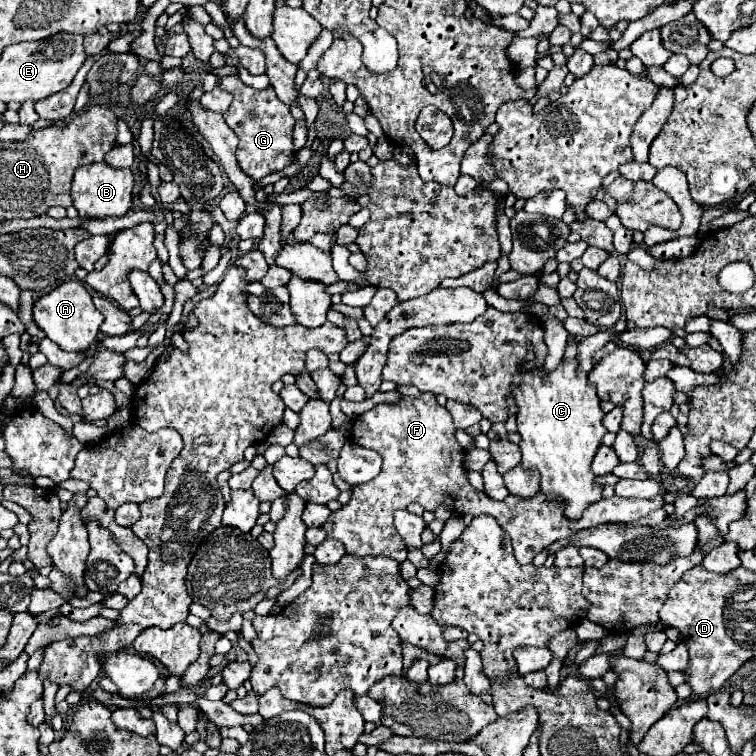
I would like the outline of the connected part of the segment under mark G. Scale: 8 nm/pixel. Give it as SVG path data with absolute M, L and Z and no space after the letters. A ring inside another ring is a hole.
M239 76L221 78L219 88L229 90L235 96L231 108L223 116L225 116L225 122L229 124L229 128L233 128L233 132L239 138L237 162L239 162L241 170L259 182L263 176L289 166L293 160L293 152L295 152L293 136L291 136L295 120L289 112L289 106L281 104L281 100L277 100L273 88L269 86L267 90L259 92L251 86L245 86L239 80Z

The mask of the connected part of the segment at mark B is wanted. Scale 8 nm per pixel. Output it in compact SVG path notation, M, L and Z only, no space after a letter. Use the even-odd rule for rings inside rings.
M93 162L79 166L71 182L71 198L79 216L107 218L107 216L125 216L131 210L131 190L133 174L129 168L111 168L107 162Z

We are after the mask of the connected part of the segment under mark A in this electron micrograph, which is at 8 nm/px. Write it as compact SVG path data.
M67 280L59 288L41 296L33 304L33 320L35 324L65 352L85 352L99 336L99 326L103 322L103 314L93 306L91 294L79 280Z

